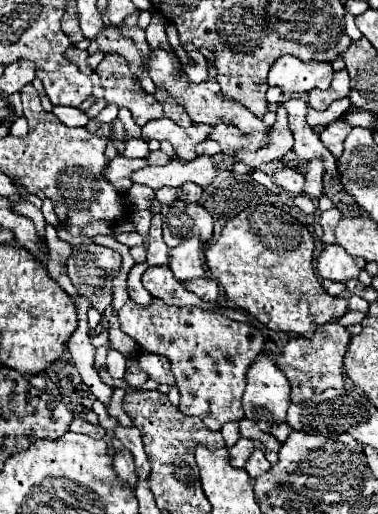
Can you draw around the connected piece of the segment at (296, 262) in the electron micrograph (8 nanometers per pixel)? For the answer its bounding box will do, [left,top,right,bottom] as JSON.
[206,204,348,338]

